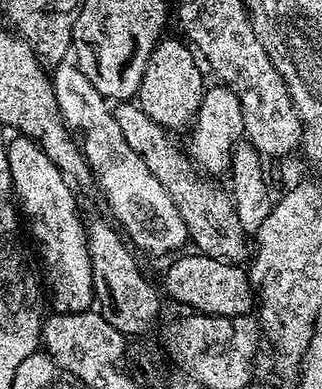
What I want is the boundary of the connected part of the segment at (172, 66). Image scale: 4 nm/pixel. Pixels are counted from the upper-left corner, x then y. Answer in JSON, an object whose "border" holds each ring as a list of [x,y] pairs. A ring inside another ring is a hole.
{"border":[[[169,37],[162,38],[145,63],[143,81],[139,81],[135,96],[141,112],[170,133],[192,124],[207,90],[205,79],[197,68],[198,56],[184,42],[181,43]]]}

